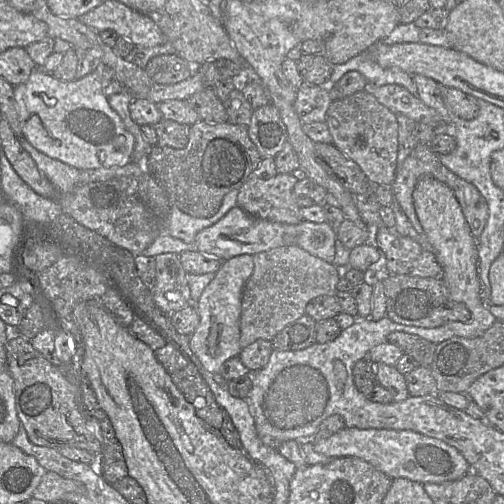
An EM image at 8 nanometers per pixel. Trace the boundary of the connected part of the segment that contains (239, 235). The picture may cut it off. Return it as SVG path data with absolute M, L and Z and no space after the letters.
M235 206L218 222L197 233L194 243L197 251L216 255L221 260L243 254L255 255L281 246L298 246L313 256L333 263L336 237L337 234L328 222L313 223L306 220L298 224L273 222L254 217L239 206Z

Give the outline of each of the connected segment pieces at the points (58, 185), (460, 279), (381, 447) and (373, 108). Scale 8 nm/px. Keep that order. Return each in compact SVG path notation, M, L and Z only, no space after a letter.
M19 137L19 141L22 147L31 155L39 171L61 194L71 192L81 184L80 169L47 156L36 149L24 137Z
M432 177L419 179L413 191L413 202L416 215L425 232L426 248L433 251L443 269L441 279L448 288L450 299L465 304L472 315L471 320L465 325L463 322L453 321L443 326L451 328L456 333L455 336L458 337L479 337L497 320L480 297L480 284L477 275L477 242L471 234L461 206L454 192L446 184Z
M344 427L331 437L315 442L313 447L316 452L330 458L358 457L391 479L406 478L423 485L457 480L471 471L469 463L456 448L411 430Z
M361 91L333 101L325 123L335 145L356 162L375 186L391 186L397 175L398 123L396 115L378 102L370 91Z

